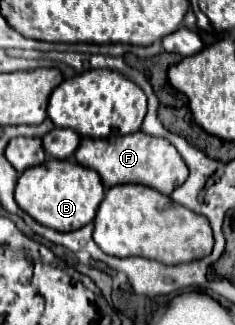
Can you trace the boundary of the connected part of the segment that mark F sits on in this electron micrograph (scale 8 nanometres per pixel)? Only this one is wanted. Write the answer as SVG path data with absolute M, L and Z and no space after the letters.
M142 131L130 133L130 135L118 135L118 137L108 137L108 139L82 139L80 147L76 149L74 155L76 163L82 167L94 169L100 173L100 179L104 187L114 187L120 183L140 183L148 185L162 195L170 195L176 187L180 187L186 177L188 177L188 167L180 153L160 137L146 135Z

